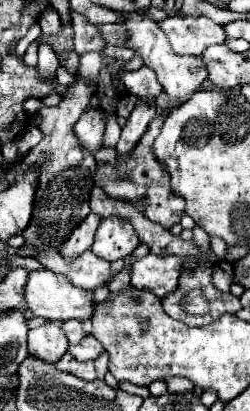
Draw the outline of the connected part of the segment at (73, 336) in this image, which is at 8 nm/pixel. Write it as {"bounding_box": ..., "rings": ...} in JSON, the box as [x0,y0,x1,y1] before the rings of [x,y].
{"bounding_box":[63,320,85,342],"rings":[[[67,320],[67,322],[63,322],[63,330],[65,330],[65,334],[67,334],[67,340],[69,342],[79,342],[83,336],[85,336],[85,332],[83,332],[83,324],[81,322],[75,322],[75,320]]]}

